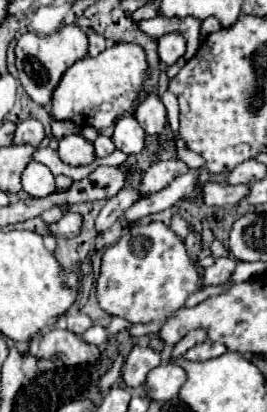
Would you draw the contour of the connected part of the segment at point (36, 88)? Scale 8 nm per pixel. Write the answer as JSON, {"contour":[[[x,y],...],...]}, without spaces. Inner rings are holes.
{"contour":[[[62,26],[58,32],[50,36],[38,36],[32,32],[26,32],[20,36],[16,44],[16,68],[18,68],[18,80],[22,82],[26,94],[40,106],[50,106],[52,94],[58,88],[58,82],[62,80],[62,74],[78,60],[88,56],[88,38],[86,34],[76,26]]]}

